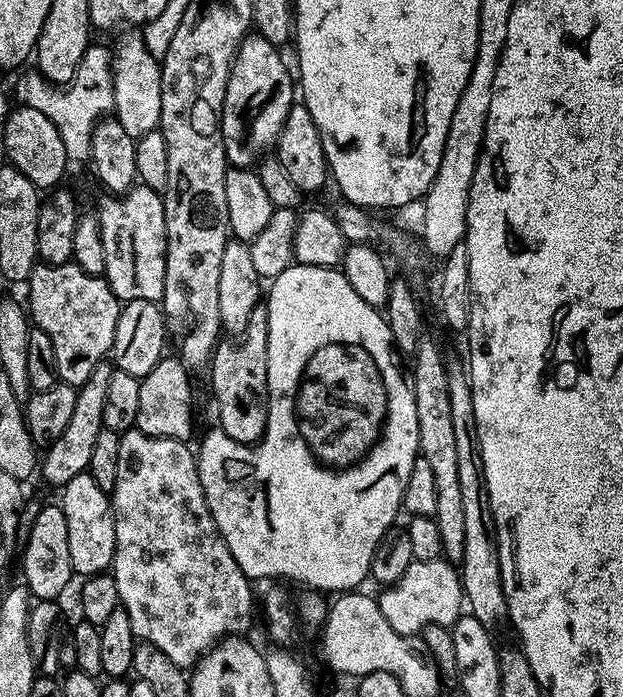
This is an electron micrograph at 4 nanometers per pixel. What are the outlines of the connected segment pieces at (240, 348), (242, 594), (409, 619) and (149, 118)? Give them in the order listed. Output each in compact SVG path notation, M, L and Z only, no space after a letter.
M258 306L250 310L246 330L238 334L233 344L217 343L210 361L212 380L216 388L216 416L218 427L245 446L255 445L268 429L268 343L270 326L268 309Z
M136 427L123 433L118 446L118 482L114 482L114 490L110 494L112 502L112 514L114 520L114 556L110 567L110 574L118 586L119 607L126 610L130 618L132 632L136 635L137 641L153 644L166 654L171 662L177 664L183 670L191 670L200 663L200 659L215 648L221 640L229 636L240 636L252 624L252 588L248 573L234 562L234 554L226 546L222 534L216 529L214 518L206 506L206 498L202 490L202 482L196 465L197 453L188 449L189 445L183 440L176 440L170 437L150 437Z
M444 558L430 562L413 560L403 578L396 584L387 585L381 592L384 593L379 594L378 601L386 622L398 634L411 638L423 633L424 628L431 624L451 628L461 616L466 604L459 571L453 563Z
M126 34L113 49L114 116L135 140L159 129L162 110L161 63L150 54L143 37Z

